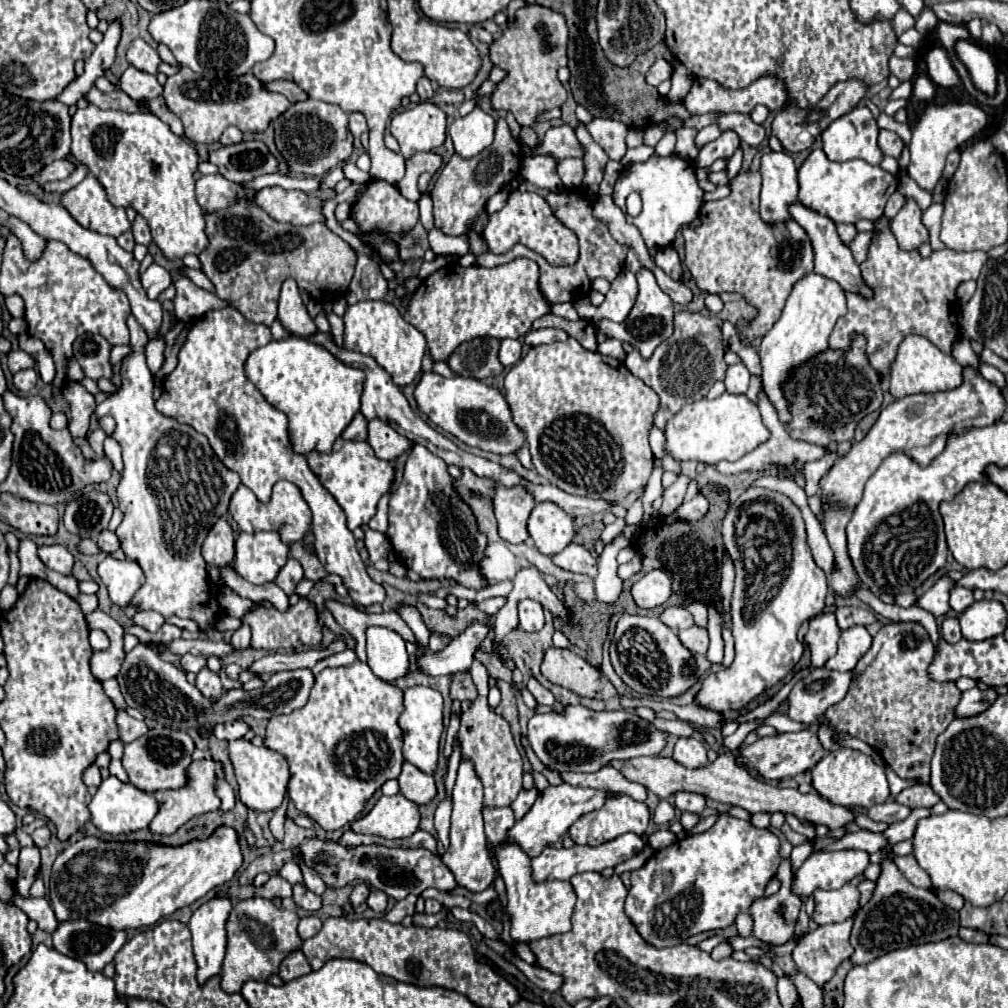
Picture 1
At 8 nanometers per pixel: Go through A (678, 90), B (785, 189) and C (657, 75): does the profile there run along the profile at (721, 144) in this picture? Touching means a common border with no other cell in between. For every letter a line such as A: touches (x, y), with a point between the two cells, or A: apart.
A: apart
B: apart
C: apart

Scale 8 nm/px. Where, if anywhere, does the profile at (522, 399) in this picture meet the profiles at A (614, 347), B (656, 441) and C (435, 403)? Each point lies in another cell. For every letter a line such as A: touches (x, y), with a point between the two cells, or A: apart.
A: touches (609, 355)
B: touches (649, 442)
C: touches (513, 418)

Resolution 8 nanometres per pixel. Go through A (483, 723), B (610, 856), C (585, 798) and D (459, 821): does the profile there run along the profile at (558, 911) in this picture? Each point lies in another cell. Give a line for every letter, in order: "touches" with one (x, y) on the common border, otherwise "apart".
A: touches (496, 807)
B: touches (544, 881)
C: touches (515, 842)
D: touches (484, 824)

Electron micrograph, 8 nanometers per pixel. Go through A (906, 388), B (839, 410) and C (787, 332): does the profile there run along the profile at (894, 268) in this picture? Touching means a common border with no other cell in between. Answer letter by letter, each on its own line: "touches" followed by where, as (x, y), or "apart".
A: touches (923, 337)
B: touches (864, 352)
C: touches (837, 319)

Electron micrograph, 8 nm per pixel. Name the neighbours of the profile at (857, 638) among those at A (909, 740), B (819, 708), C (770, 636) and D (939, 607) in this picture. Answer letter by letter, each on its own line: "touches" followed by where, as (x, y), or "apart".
A: touches (863, 654)
B: touches (837, 670)
C: apart
D: apart

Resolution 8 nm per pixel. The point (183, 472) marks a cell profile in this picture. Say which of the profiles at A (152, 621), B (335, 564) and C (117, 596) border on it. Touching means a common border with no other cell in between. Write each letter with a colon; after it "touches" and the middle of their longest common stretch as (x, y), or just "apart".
A: touches (152, 609)
B: touches (203, 435)
C: touches (143, 573)

